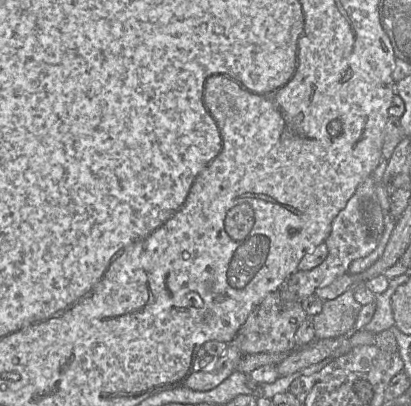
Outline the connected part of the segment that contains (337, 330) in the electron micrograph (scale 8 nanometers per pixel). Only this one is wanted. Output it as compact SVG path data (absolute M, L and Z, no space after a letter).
M348 289L335 299L324 301L322 311L311 317L316 339L352 335L362 305L354 298L353 289Z

